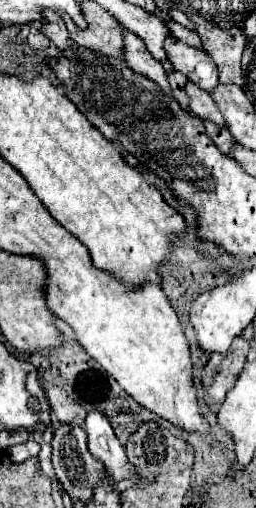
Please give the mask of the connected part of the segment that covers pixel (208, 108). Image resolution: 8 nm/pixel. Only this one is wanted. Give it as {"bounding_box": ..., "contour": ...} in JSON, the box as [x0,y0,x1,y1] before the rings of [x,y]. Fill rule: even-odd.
{"bounding_box":[185,82,225,126],"contour":[[[187,82],[185,92],[189,96],[189,110],[191,110],[191,114],[195,114],[195,116],[199,116],[203,120],[213,120],[213,122],[225,126],[225,120],[221,120],[221,112],[217,112],[217,106],[213,104],[213,98],[209,96],[209,92],[201,90],[193,82]]]}

